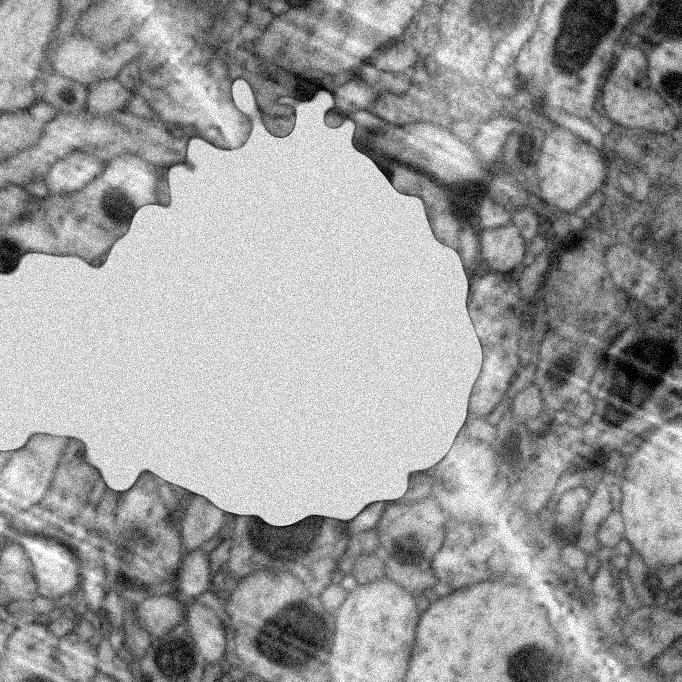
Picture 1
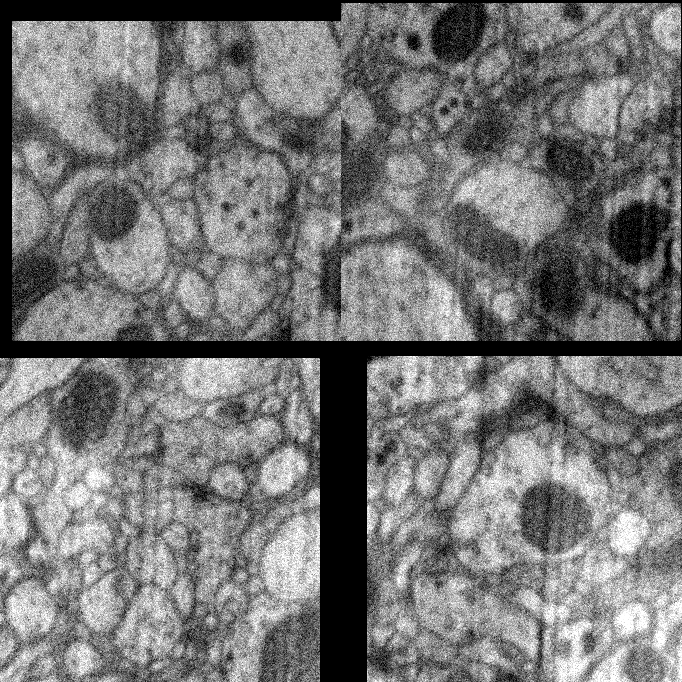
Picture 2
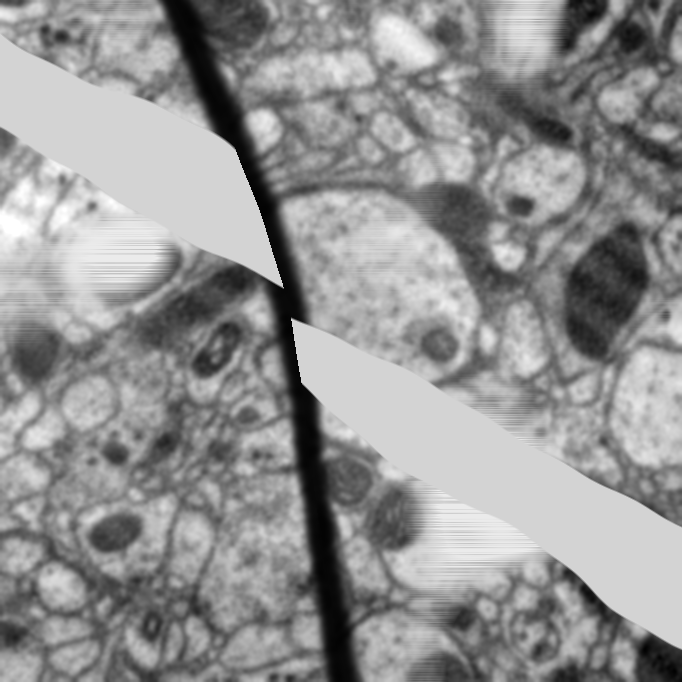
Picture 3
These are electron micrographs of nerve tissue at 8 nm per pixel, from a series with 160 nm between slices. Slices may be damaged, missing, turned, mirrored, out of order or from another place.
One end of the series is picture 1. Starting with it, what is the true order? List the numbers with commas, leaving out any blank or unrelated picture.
1, 3, 2

